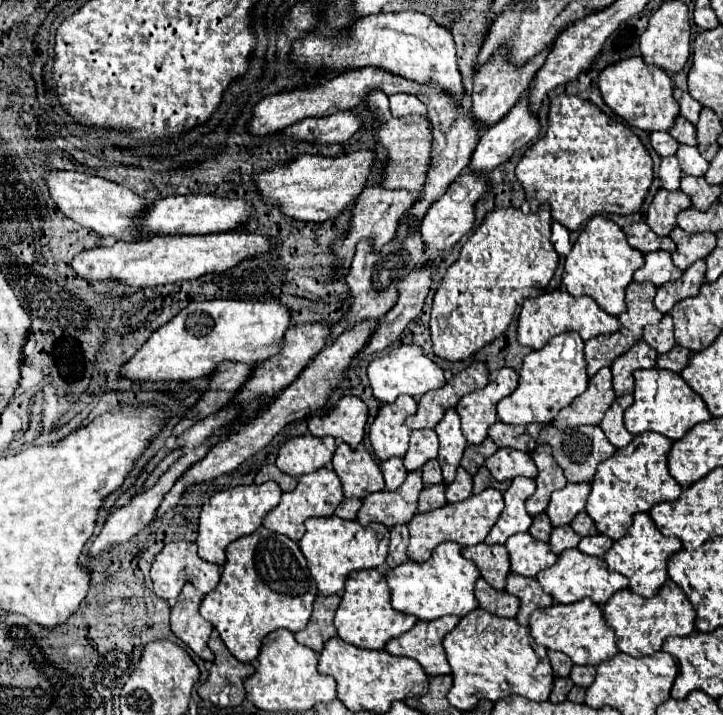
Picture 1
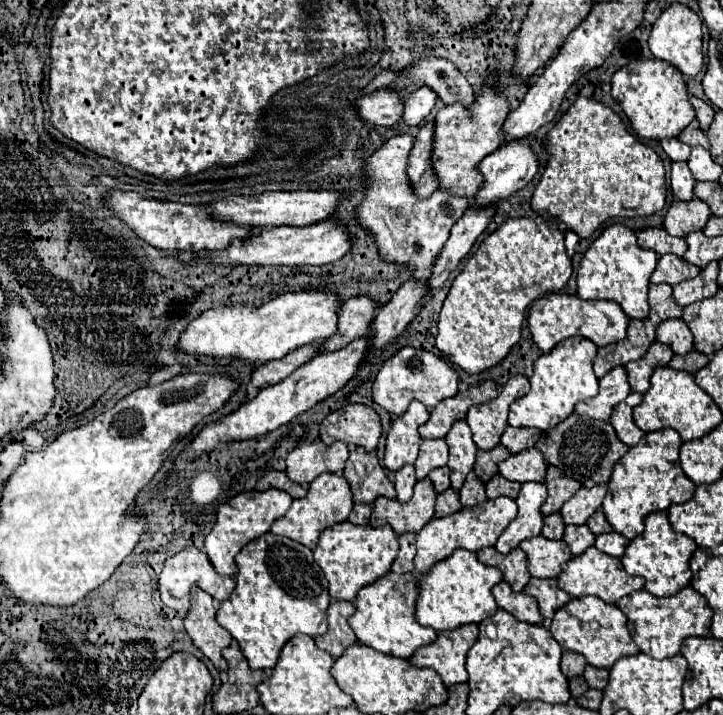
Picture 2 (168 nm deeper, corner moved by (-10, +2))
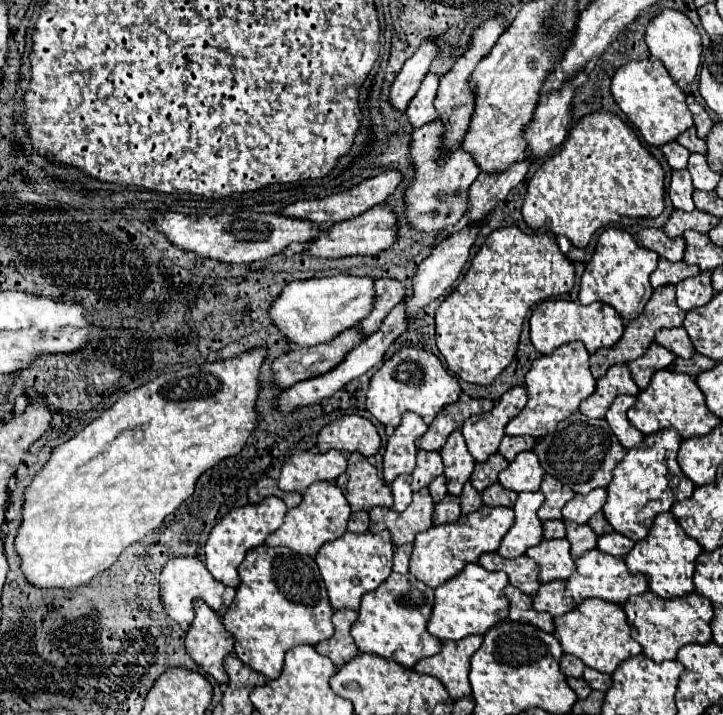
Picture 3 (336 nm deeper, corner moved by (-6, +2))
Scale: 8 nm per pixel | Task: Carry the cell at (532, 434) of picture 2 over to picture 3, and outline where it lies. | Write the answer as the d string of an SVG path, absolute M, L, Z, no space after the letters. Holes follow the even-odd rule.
M503 436L501 444L499 444L499 454L507 460L507 462L513 462L513 458L519 454L519 452L525 452L525 450L533 450L533 444L535 440L531 436L515 436L515 438L509 438L509 436Z

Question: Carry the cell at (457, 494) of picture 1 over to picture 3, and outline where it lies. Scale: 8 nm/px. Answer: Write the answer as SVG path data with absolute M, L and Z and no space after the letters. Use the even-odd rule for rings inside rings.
M467 482L463 486L463 494L461 494L461 512L463 514L469 514L469 512L475 512L481 508L481 494L471 486L471 482Z

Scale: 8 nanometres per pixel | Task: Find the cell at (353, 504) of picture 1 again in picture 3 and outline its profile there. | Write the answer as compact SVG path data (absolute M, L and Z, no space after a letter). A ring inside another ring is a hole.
M355 512L351 514L351 520L349 520L349 532L355 532L355 534L365 534L369 528L369 512Z

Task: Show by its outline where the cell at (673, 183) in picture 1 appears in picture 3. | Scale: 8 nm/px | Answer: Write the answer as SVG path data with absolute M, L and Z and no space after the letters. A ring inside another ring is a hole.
M675 170L673 178L671 178L671 186L669 186L669 198L677 210L685 210L685 212L695 210L693 200L691 200L693 190L695 188L691 184L689 172L687 170Z

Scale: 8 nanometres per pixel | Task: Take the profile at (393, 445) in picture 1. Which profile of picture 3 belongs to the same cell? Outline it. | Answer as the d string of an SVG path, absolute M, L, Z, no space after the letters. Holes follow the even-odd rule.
M405 412L401 424L395 428L393 436L387 442L383 456L383 478L391 484L401 474L413 474L415 470L415 440L427 432L427 424L419 420L413 412Z

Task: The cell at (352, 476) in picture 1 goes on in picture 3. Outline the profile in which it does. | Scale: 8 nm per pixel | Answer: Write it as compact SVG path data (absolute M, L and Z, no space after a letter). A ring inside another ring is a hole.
M359 452L349 456L349 466L335 480L335 484L349 500L353 512L371 510L375 506L393 506L393 494L389 486L377 476L377 468L369 464L369 460Z

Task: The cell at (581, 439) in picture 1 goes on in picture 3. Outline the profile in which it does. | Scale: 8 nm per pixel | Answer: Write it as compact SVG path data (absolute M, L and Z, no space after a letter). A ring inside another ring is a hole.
M575 412L567 420L559 422L553 434L539 438L533 452L539 456L545 474L567 484L575 494L589 494L591 490L611 482L611 472L623 460L627 450L619 444L605 420L591 420Z

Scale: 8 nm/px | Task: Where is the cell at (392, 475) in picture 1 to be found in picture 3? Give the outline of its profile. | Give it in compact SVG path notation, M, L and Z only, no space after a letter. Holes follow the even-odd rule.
M399 476L395 478L395 482L391 484L391 492L395 496L395 504L393 504L393 510L395 512L403 512L409 504L411 504L411 496L413 496L413 490L411 490L411 476Z

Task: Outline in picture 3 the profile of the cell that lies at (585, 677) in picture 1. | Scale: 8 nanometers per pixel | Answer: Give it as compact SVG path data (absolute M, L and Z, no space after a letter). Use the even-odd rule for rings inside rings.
M585 668L583 678L593 690L601 690L601 692L607 692L613 684L613 678L609 674L603 674L603 672L597 672L597 670L591 670L591 668Z

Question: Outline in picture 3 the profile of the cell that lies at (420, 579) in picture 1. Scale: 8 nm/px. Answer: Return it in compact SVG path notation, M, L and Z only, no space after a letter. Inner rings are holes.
M467 564L461 574L435 588L435 606L427 630L443 642L485 634L491 626L509 616L509 598L505 596L507 584L509 580L503 572L489 572L479 564Z

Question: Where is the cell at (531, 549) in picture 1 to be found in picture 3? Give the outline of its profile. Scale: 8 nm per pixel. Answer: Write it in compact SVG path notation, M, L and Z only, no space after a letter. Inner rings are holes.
M543 540L535 548L527 550L527 556L541 566L539 580L553 582L553 580L569 580L575 572L575 560L569 554L569 542L563 540Z

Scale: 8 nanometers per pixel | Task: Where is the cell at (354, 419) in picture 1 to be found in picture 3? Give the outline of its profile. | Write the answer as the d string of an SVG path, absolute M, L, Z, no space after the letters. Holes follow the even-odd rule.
M343 416L319 432L317 448L319 452L329 452L331 448L351 454L361 452L365 458L375 456L379 452L381 438L377 428L361 416Z

